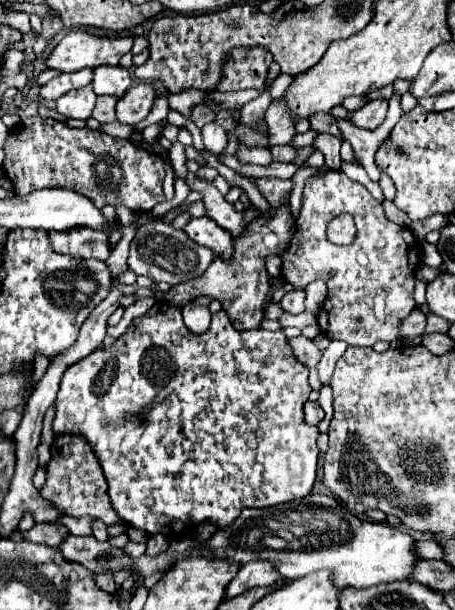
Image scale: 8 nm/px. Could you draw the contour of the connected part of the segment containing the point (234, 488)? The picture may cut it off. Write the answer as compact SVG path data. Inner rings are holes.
M157 301L145 315L133 319L127 331L119 339L115 339L113 345L99 347L91 355L83 357L81 361L65 369L55 399L53 433L83 437L93 447L93 453L97 455L109 485L107 493L111 505L125 523L149 535L163 533L167 539L177 539L183 531L203 523L205 519L217 523L217 527L225 527L225 523L231 523L231 519L235 519L235 515L239 515L239 509L243 507L255 507L255 509L273 507L293 499L303 499L311 493L317 475L319 449L315 445L315 439L319 435L319 429L303 421L303 403L311 393L307 377L309 377L309 369L297 361L297 357L293 355L293 351L285 341L283 331L273 333L261 327L253 331L237 331L233 329L227 313L217 311L211 317L211 327L207 329L207 333L193 335L181 319L181 307L169 305L167 301Z

